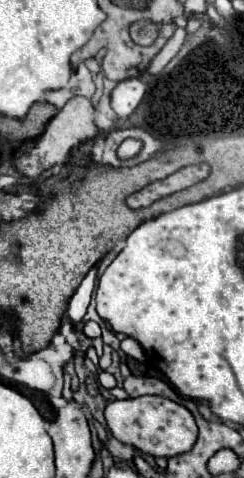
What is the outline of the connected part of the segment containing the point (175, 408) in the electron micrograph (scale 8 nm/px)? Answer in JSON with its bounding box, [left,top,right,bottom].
[105,396,197,458]

